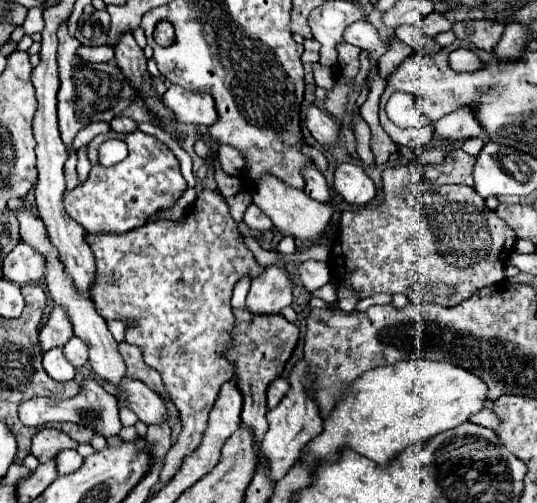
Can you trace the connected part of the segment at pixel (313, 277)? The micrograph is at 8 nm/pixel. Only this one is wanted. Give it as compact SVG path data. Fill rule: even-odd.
M307 260L297 268L297 276L303 282L303 286L313 292L321 286L325 286L331 280L331 270L325 262L315 262L315 260Z

